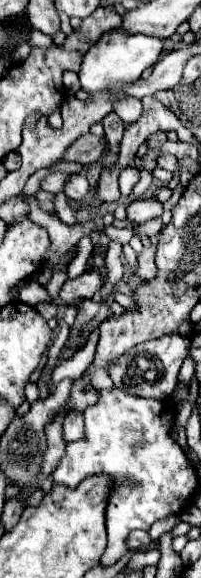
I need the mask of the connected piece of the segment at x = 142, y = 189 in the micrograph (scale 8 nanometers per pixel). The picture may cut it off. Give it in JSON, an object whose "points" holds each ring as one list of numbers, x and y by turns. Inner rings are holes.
{"points":[[137,169,140,174,139,182,135,185,132,198,139,199,152,185,153,182,153,175,144,170,144,169]]}

